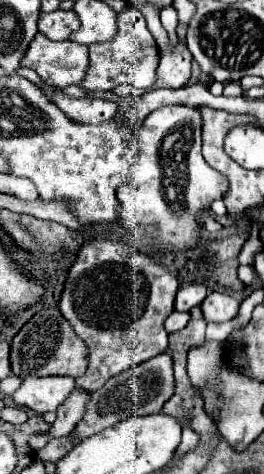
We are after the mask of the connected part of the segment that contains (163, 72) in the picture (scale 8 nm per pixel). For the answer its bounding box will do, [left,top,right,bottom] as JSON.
[151,42,191,90]

